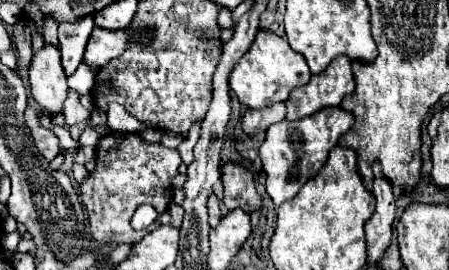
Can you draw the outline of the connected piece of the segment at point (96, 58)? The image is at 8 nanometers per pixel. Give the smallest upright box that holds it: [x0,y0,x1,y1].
[82,28,130,68]

